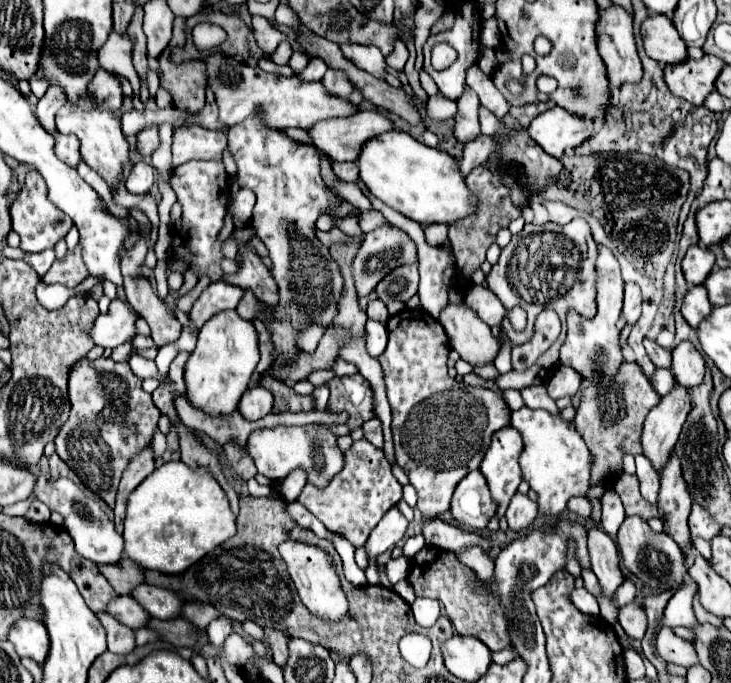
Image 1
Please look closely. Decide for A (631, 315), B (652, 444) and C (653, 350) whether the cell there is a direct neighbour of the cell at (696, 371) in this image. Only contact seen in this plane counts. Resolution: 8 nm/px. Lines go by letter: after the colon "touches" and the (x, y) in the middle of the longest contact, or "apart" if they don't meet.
A: apart
B: touches (681, 385)
C: touches (671, 360)

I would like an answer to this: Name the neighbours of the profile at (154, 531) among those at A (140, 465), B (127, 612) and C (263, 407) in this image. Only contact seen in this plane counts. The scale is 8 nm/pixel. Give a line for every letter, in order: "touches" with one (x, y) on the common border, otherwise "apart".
A: touches (130, 494)
B: apart
C: apart

